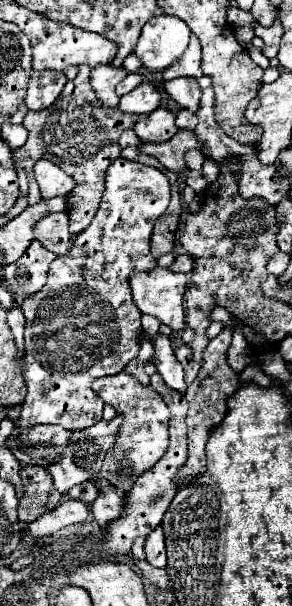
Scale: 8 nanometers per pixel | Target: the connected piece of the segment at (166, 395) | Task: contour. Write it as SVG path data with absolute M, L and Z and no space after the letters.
M155 373L155 375L151 377L151 387L161 395L161 399L167 403L167 407L169 407L169 411L171 411L171 423L169 423L169 435L171 435L171 437L169 437L169 447L167 447L167 451L165 451L165 457L161 457L161 461L159 461L153 469L145 471L145 473L137 479L137 483L133 485L133 489L131 489L129 495L127 495L127 505L125 505L123 517L117 519L117 521L113 521L113 525L105 531L105 539L99 541L99 543L103 545L101 549L103 549L109 557L113 557L113 555L117 555L117 553L119 553L119 555L129 553L135 537L141 537L141 535L147 537L147 535L161 523L161 519L163 519L163 515L165 515L171 499L173 499L175 493L177 493L177 487L175 487L175 483L173 483L173 477L175 477L175 473L177 473L177 471L185 465L185 461L187 461L187 427L185 427L187 401L185 401L183 393L177 393L177 391L169 389L169 387L163 383L163 379L161 379L159 373Z

